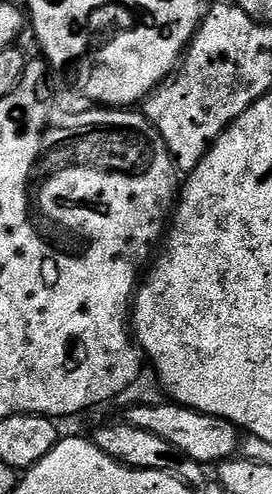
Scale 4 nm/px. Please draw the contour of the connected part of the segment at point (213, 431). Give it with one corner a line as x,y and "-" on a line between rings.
161,401
156,404
138,404
127,408
127,422
135,427
146,429
148,433
155,433
158,437
166,437
170,445
178,445
182,453
190,453
194,461
205,465
219,465
225,459
231,459
241,450
241,428
228,419
207,415
189,407
182,407
171,401

